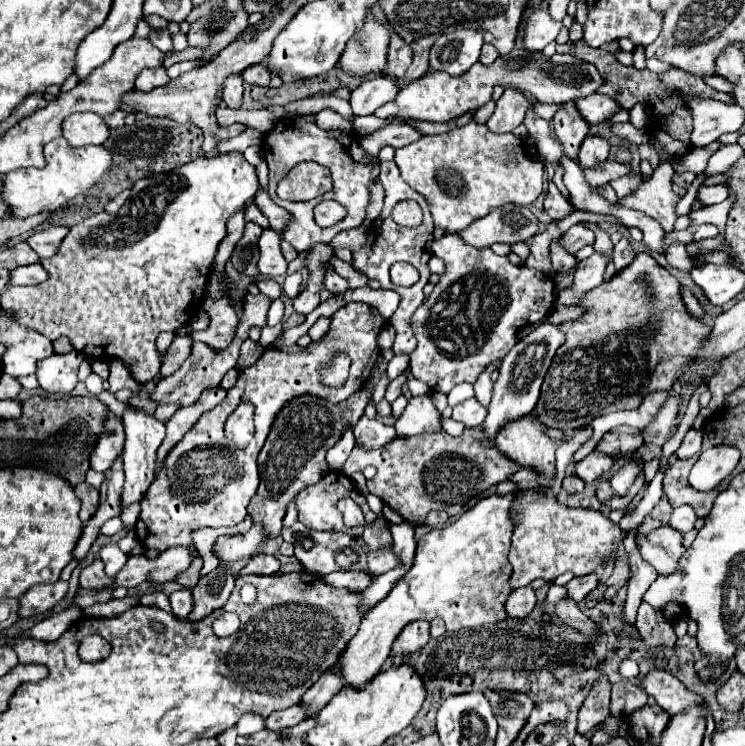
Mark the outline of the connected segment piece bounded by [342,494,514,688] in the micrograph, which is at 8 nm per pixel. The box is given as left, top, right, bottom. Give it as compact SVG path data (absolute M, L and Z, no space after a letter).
M514 494L488 496L466 510L456 522L430 530L418 542L418 552L412 570L394 586L388 598L374 606L364 618L356 636L348 642L342 656L344 684L360 688L370 682L384 660L390 656L390 648L400 630L412 620L442 618L446 628L478 628L486 622L498 622L506 618L504 602L510 588L512 566L508 562L512 524L508 510Z

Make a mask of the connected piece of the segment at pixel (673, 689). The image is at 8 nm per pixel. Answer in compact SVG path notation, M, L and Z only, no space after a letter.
M652 668L646 676L640 678L638 686L654 696L658 705L671 716L688 706L706 705L700 694L686 690L686 686L666 670Z

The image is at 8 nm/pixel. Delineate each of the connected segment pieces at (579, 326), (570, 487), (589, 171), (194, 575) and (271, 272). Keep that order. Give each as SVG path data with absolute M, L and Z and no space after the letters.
M638 252L634 262L616 272L610 282L590 290L590 294L584 294L578 306L586 306L586 312L580 318L558 326L564 332L566 342L556 350L536 404L536 416L546 428L570 432L590 424L602 414L636 410L646 394L654 390L668 390L668 386L678 380L678 370L690 362L694 354L702 350L702 342L706 342L704 322L690 318L684 308L680 282L646 252Z
M568 474L562 482L562 486L566 488L568 494L574 494L574 492L582 492L584 490L584 482L576 476L576 474Z
M604 160L600 166L596 168L584 168L584 174L588 178L590 184L594 184L594 188L600 188L624 174L628 174L628 166L612 162L612 160Z
M196 554L192 566L190 566L186 572L182 572L182 574L176 578L176 582L180 582L180 584L186 586L186 588L194 588L196 582L198 582L198 572L200 572L200 568L202 568L202 558Z
M266 228L260 236L260 262L258 262L258 270L264 276L278 276L286 272L286 258L280 252L280 240L282 236L278 232L274 232L272 228Z

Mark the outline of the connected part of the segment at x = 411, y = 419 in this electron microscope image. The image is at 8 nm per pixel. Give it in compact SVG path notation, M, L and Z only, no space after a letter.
M416 396L408 402L404 414L394 424L398 436L434 434L442 430L442 414L436 410L430 396Z

